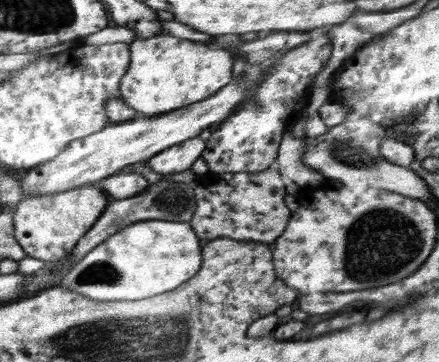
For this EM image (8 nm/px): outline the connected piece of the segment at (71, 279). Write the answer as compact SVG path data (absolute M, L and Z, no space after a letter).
M136 222L98 244L72 267L59 286L95 301L133 301L170 292L200 270L203 242L198 242L202 241L189 222Z

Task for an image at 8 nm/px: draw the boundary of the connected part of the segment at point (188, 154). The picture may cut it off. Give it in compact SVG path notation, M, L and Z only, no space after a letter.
M199 136L194 137L162 149L147 161L147 165L154 172L162 175L184 172L201 157L202 152L205 151L205 146L205 140L200 139Z

